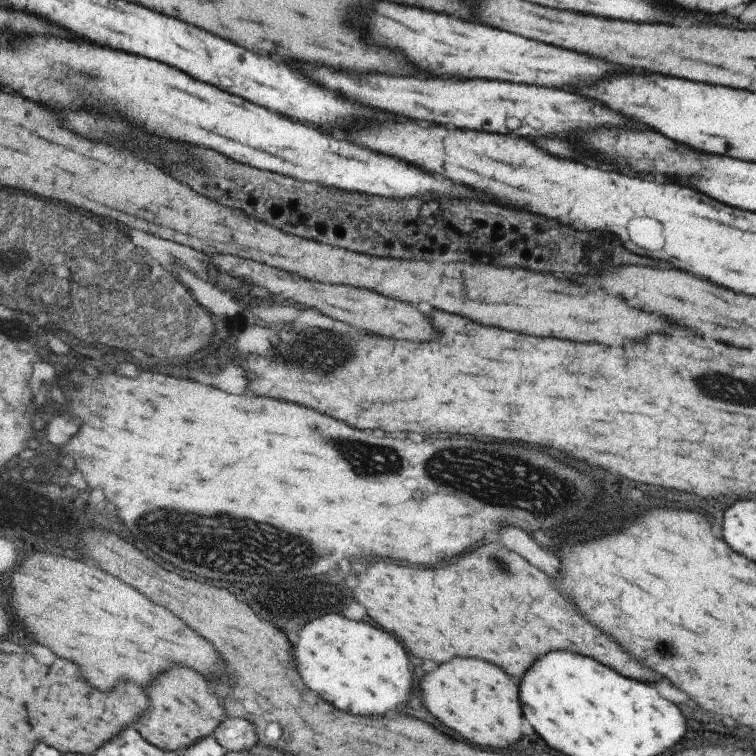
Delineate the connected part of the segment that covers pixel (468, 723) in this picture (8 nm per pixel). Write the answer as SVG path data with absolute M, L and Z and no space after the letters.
M453 658L429 672L419 682L419 688L423 706L441 724L445 724L449 730L457 732L471 744L477 744L481 748L507 748L523 736L523 714L517 700L517 684L489 662L473 658Z

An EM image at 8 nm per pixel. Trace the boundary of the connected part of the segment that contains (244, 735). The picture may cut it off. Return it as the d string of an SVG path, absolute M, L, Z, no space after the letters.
M225 718L215 726L211 735L226 752L243 752L257 742L253 724L241 718Z

